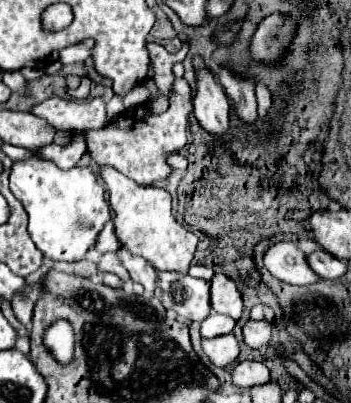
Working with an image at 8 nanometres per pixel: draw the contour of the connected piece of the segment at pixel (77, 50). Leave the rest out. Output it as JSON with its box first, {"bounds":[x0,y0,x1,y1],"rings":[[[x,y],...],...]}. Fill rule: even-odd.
{"bounds":[60,38,96,64],"rings":[[[86,38],[84,42],[66,46],[64,50],[60,50],[60,60],[62,64],[72,64],[72,62],[84,62],[90,54],[92,54],[92,46],[96,42],[92,42],[92,38]]]}

